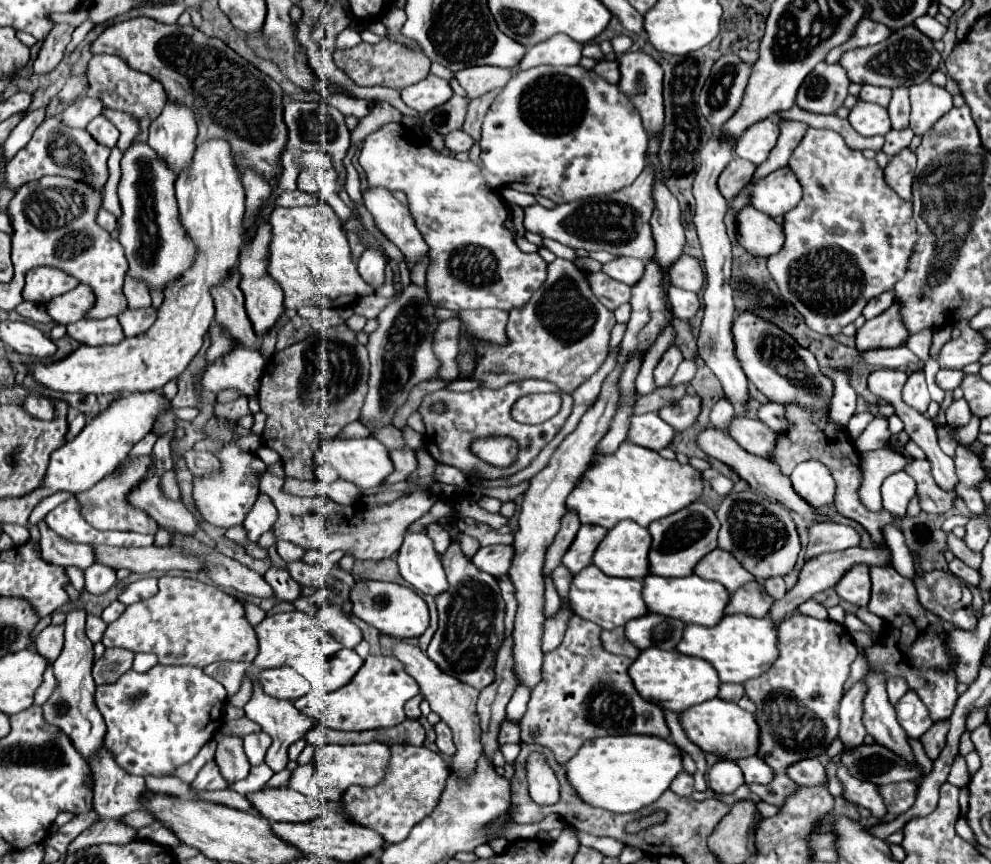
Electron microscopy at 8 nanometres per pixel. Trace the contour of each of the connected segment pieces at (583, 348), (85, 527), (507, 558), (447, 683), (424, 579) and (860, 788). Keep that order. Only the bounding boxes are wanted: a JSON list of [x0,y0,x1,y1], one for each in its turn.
[[474,259,616,393],[46,497,154,547],[472,545,514,577],[394,643,482,775],[398,531,448,597],[838,767,886,819]]

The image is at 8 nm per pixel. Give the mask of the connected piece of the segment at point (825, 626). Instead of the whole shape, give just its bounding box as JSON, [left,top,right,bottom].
[744,613,856,773]

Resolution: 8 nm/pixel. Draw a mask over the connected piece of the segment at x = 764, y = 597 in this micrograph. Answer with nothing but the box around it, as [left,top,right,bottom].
[726,581,774,617]

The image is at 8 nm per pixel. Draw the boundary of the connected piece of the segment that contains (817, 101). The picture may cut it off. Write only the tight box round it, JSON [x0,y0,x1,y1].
[796,63,850,115]

